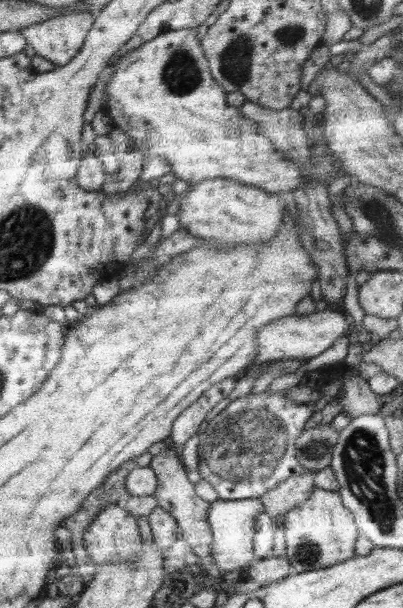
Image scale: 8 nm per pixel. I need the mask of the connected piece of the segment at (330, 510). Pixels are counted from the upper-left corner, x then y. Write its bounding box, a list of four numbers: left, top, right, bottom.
[283,487,356,576]

